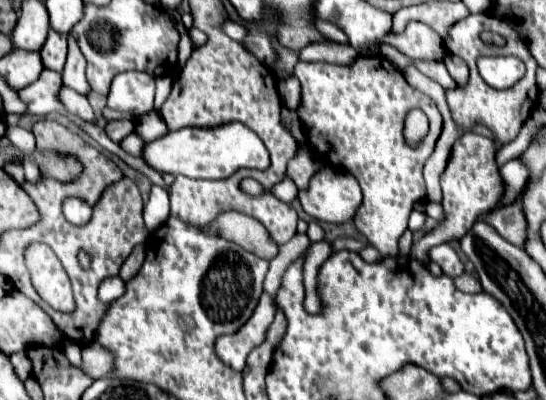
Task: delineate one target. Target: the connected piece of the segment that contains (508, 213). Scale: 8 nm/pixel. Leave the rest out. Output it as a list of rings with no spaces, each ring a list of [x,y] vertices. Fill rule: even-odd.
[[[517,198],[511,206],[501,208],[499,212],[489,212],[481,220],[491,224],[511,244],[523,248],[523,244],[525,244],[525,218],[521,212],[521,198]]]

